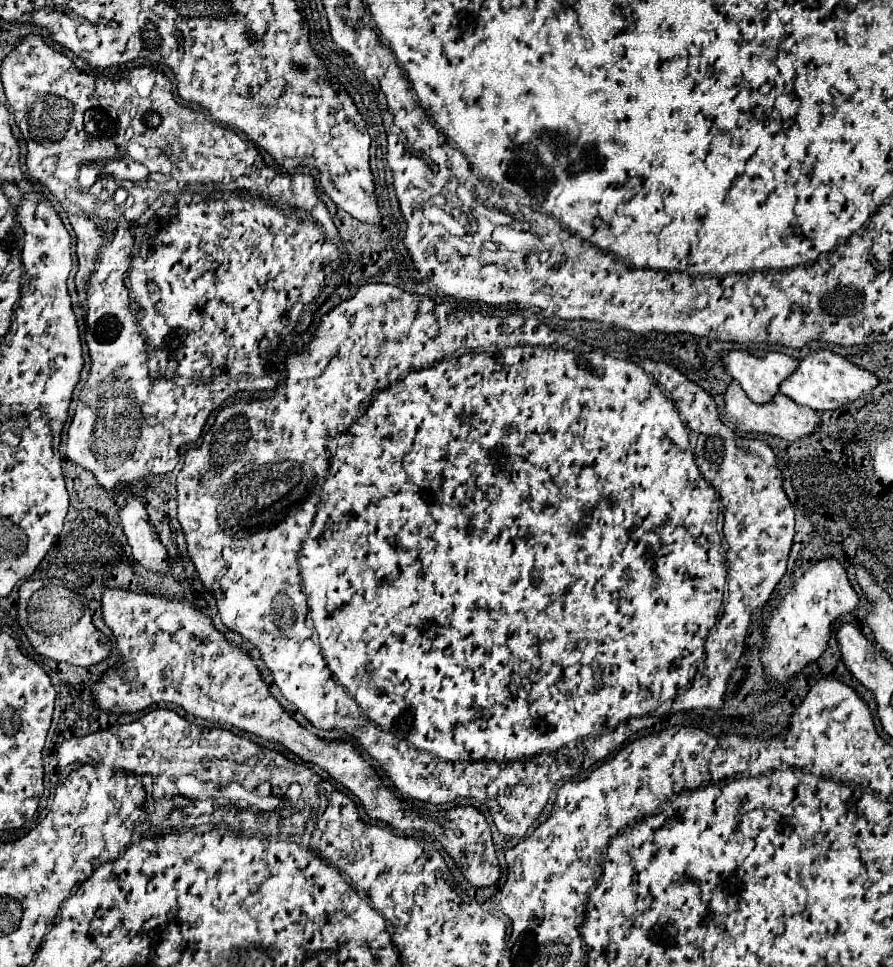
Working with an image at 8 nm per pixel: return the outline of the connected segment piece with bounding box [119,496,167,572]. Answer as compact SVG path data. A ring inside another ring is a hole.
M127 496L125 504L119 510L119 518L133 550L133 558L153 572L167 570L167 548L159 542L145 506L135 496Z

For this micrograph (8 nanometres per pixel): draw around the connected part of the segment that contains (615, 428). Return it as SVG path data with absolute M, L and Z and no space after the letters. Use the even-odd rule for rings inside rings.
M363 284L363 286L361 286L361 288L359 288L359 290L357 290L357 294L355 294L355 296L353 296L353 298L349 298L349 300L343 300L343 302L341 302L341 304L337 304L337 306L335 306L335 308L333 308L333 310L331 310L331 312L329 312L329 314L325 314L325 316L323 316L323 318L321 318L321 324L319 324L319 326L317 326L317 330L316 330L316 332L315 332L315 334L314 334L314 338L313 338L313 339L312 339L312 341L311 341L311 342L310 342L310 343L309 343L309 344L307 344L307 345L306 345L306 346L305 346L305 347L304 347L304 348L303 348L303 349L302 349L302 350L301 350L301 351L300 351L300 352L298 352L298 353L296 353L296 354L295 354L295 355L293 355L293 356L292 356L292 357L289 357L289 358L288 358L288 359L287 359L287 360L286 360L286 372L287 372L287 380L286 380L286 381L287 381L287 382L285 382L285 388L283 388L283 392L279 392L279 394L275 394L275 396L273 396L273 398L265 398L265 400L237 400L237 402L233 402L233 404L229 404L229 406L225 406L225 408L221 408L221 410L219 410L219 414L217 414L217 418L215 418L215 422L213 422L213 426L211 426L211 428L209 428L209 432L207 432L207 434L205 434L205 436L203 436L203 444L199 444L199 446L195 446L195 448L189 448L189 450L187 450L187 452L185 452L185 464L183 464L183 468L181 468L181 472L179 472L179 474L177 474L177 518L179 518L179 522L181 522L181 528L183 528L183 534L185 534L185 540L187 540L187 552L189 552L189 558L191 558L191 562L193 562L193 564L195 564L195 570L197 570L197 574L199 574L199 578L201 578L201 582L203 582L203 586L205 586L205 588L207 588L207 590L209 590L209 592L213 592L213 596L215 596L215 600L217 600L217 606L219 606L219 614L221 614L221 620L223 620L223 624L225 624L225 626L227 626L227 628L229 628L229 630L233 630L233 632L239 632L239 634L241 634L241 636L243 636L243 638L247 638L247 640L249 640L249 642L251 642L251 644L253 644L253 646L255 646L255 648L259 648L259 652L261 652L261 656L263 656L263 662L265 662L265 664L267 664L267 668L269 668L269 670L271 670L271 674L273 674L273 676L275 676L275 684L277 684L277 686L279 686L279 690L281 690L281 694L283 694L283 696L285 696L285 698L287 698L287 700L289 700L289 702L291 702L291 704L295 704L295 706L297 706L297 708L299 708L299 712L301 712L301 714L303 714L303 716L305 716L305 718L307 718L307 720L309 720L309 722L311 722L311 724L313 724L313 726L315 726L315 728L323 728L323 730L331 730L331 728L339 728L339 730L345 730L345 732L347 732L347 734L353 734L353 736L357 736L357 738L359 738L359 742L361 742L361 744L363 744L363 746L365 746L365 750L367 750L367 752L369 752L369 754L371 754L371 758L373 758L373 760L375 760L375 762L377 762L377 764L379 764L379 766L381 766L381 770L383 770L383 774L385 774L385 776L387 776L387 778L389 778L389 780L391 780L391 782L393 782L393 786L395 786L395 788L397 788L397 790L399 790L399 792L401 792L401 794L403 794L403 796L409 796L409 798L415 798L415 800L425 800L425 802L431 802L431 804L445 804L445 802L451 802L451 800L455 800L455 798L459 798L459 796L473 796L473 798L477 798L477 800L479 800L479 802L483 802L483 804L485 804L485 806L489 806L489 810L491 810L491 816L493 816L493 822L495 822L495 826L497 826L497 830L499 830L499 832L501 832L501 834L505 834L505 836L525 836L525 832L527 832L527 830L529 830L529 826L531 826L531 824L533 824L533 822L535 822L535 818L537 818L537 816L539 816L539 814L541 814L541 810L543 810L543 806L545 806L545 804L547 804L547 798L549 798L549 792L551 792L551 788L553 788L553 784L555 784L555 780L559 780L559 782L561 782L561 780L569 780L569 778L573 778L573 776L577 776L577 774L581 774L581 772L585 772L585 770L589 770L589 768L591 768L591 766L593 766L593 764L595 764L595 762L598 762L598 761L600 761L600 760L603 760L603 759L604 759L604 758L607 758L607 756L611 756L611 754L615 754L615 752L617 752L617 750L619 750L619 748L621 748L621 746L623 746L623 744L625 744L625 742L627 742L627 740L629 740L629 736L631 736L631 734L635 734L635 732L639 732L639 730L643 730L643 728L649 728L649 726L651 726L651 724L647 724L647 722L649 722L649 718L642 718L642 717L645 717L645 716L652 716L652 717L655 717L655 718L657 718L657 719L658 719L658 720L660 720L660 719L662 719L662 718L664 718L664 717L665 717L665 716L667 716L667 715L669 715L669 714L673 714L673 713L675 713L675 712L680 712L680 711L686 711L686 710L695 710L695 709L702 709L702 708L711 708L711 710L721 710L721 708L723 708L723 702L725 702L725 700L723 700L723 698L725 698L725 692L727 692L727 684L729 684L729 678L731 678L731 674L733 674L733 670L735 670L735 666L737 666L737 662L739 662L739 658L741 658L741 654L743 654L743 648L745 648L745 644L743 644L743 642L745 642L745 634L747 634L747 626L749 626L749 622L751 622L751 614L753 614L753 612L755 612L755 610L757 610L757 608L761 608L761 606L763 606L763 604L765 604L765 602L767 602L767 600L769 600L769 596L771 596L771 592L773 592L773 590L775 590L775 586L777 586L777 584L779 584L779 580L781 580L781 578L783 578L783 574L785 574L785 568L787 568L787 558L789 558L789 552L791 552L791 544L793 544L793 508L791 508L791 504L789 504L789 500L787 500L787 496L785 496L785 492L783 492L783 488L781 488L781 472L779 472L779 468L777 468L777 464L775 464L775 454L773 454L773 450L771 450L771 448L769 448L769 446L767 446L767 444L765 444L765 442L763 442L763 440L755 440L755 438L741 438L741 436L737 436L737 434L735 434L735 432L733 432L733 430L731 430L731 428L729 428L729 426L725 426L725 424L723 424L723 422L721 422L721 420L719 420L719 412L717 412L717 406L715 406L715 402L713 402L713 398L711 398L711 396L709 396L709 394L707 394L707 392L705 392L705 390L703 390L703 388L699 388L699 386L697 386L697 384L693 384L693 382L689 382L689 380L688 380L688 379L687 379L687 378L686 378L686 376L684 376L684 375L683 375L683 374L681 374L681 373L680 373L680 372L678 372L678 370L677 370L677 369L675 369L675 368L673 368L673 367L672 367L672 366L670 366L670 365L668 365L668 364L665 364L665 363L664 363L664 362L657 362L657 363L656 363L656 382L655 382L655 381L654 381L654 379L653 379L653 378L651 378L651 377L649 377L649 376L648 376L648 375L647 375L647 374L646 374L646 373L645 373L645 372L643 372L643 370L641 370L641 368L639 368L639 366L637 366L637 364L635 364L635 362L631 362L631 360L619 360L619 356L615 356L615 354L611 354L611 352L609 352L609 346L599 346L599 352L579 352L579 336L581 336L581 324L589 324L589 322L593 322L593 320L581 320L581 318L575 318L575 320L565 320L565 318L559 318L559 316L555 316L555 314L547 314L547 312L545 312L545 310L539 310L539 308L535 308L535 306L527 306L527 304L525 304L525 306L517 306L517 304L505 304L505 308L503 308L503 310L499 310L499 308L497 308L497 310L491 310L491 312L489 312L489 308L485 308L485 306L481 306L481 304L477 304L477 302L469 302L469 300L457 300L457 298L447 298L447 296L445 296L445 298L443 298L443 302L441 302L441 304L437 304L437 302L433 302L433 300L431 300L431 298L429 298L429 296L417 296L417 294L409 294L409 292L405 292L405 290L401 290L401 288L397 288L397 286L391 286L391 284ZM457 350L467 350L467 352L465 352L465 354L463 354L463 356L453 356L453 354L455 354L455 352L457 352ZM687 431L688 431L688 434L689 434L689 433L690 433L690 432L695 432L695 434L697 434L697 442L695 442L695 448L694 448L694 449L695 449L695 458L693 458L693 454L694 454L694 450L692 450L692 449L691 449L691 450L689 450L689 435L688 435L688 436L687 436ZM719 502L720 502L720 503L721 503L721 504L723 504L723 507L722 507L722 510L723 510L723 511L722 511L722 514L723 514L723 518L724 518L724 516L725 516L725 524L724 524L724 520L723 520L723 527L722 527L722 529L723 529L723 535L722 535L722 530L717 530L717 524L718 524L718 520L719 520L719 519L718 519L718 518L719 518Z

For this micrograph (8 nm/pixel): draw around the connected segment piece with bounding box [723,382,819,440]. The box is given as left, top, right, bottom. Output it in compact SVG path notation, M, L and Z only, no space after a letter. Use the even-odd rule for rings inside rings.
M731 382L725 390L725 418L741 432L759 432L759 434L773 434L785 440L797 440L805 434L811 434L811 430L817 430L819 426L819 414L807 406L795 404L791 398L785 398L783 394L775 394L765 404L755 404L743 390L737 386L737 382Z

